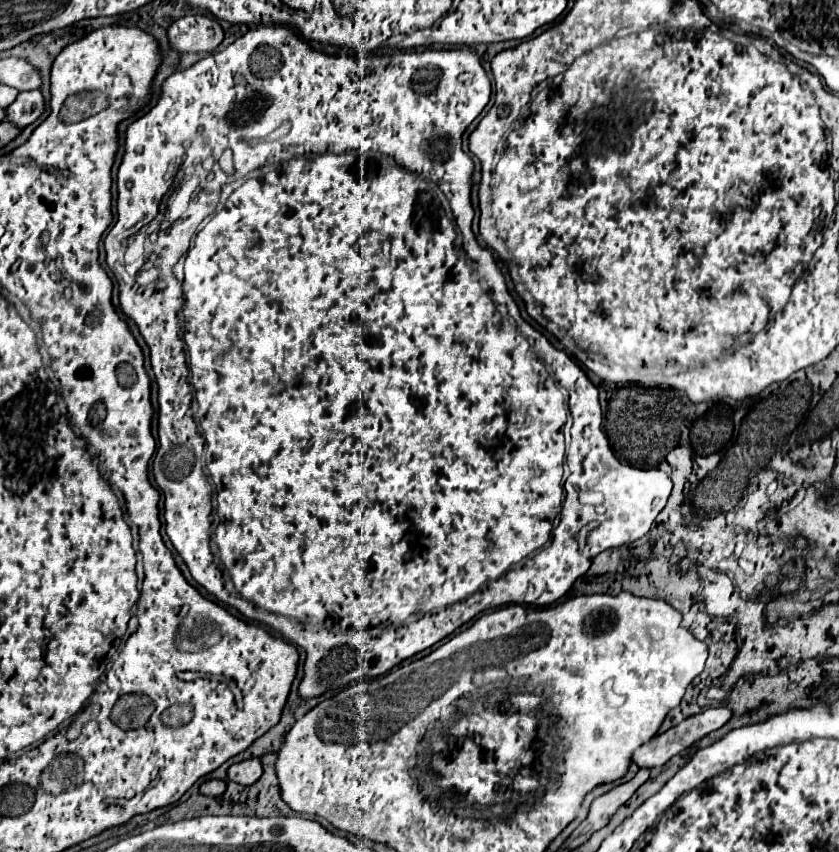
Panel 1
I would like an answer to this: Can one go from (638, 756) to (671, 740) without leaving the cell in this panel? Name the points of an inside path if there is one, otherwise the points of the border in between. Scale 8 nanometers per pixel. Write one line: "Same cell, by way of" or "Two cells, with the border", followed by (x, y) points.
Same cell, by way of (654, 744)

